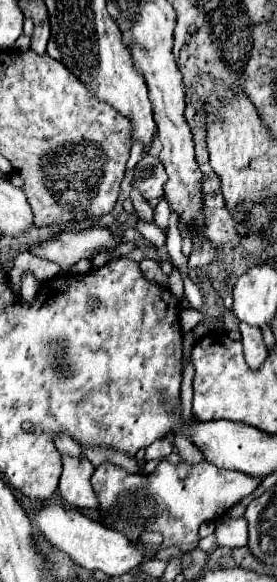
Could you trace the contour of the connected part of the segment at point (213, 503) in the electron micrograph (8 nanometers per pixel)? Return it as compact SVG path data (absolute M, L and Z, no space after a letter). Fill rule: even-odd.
M161 461L151 475L133 475L113 463L101 463L95 469L91 483L99 499L101 523L105 527L125 533L131 541L137 541L143 531L157 531L163 535L163 549L179 545L185 553L197 547L201 523L221 519L233 505L253 493L261 479L241 471L219 469L207 461L195 465L185 461L171 465Z

